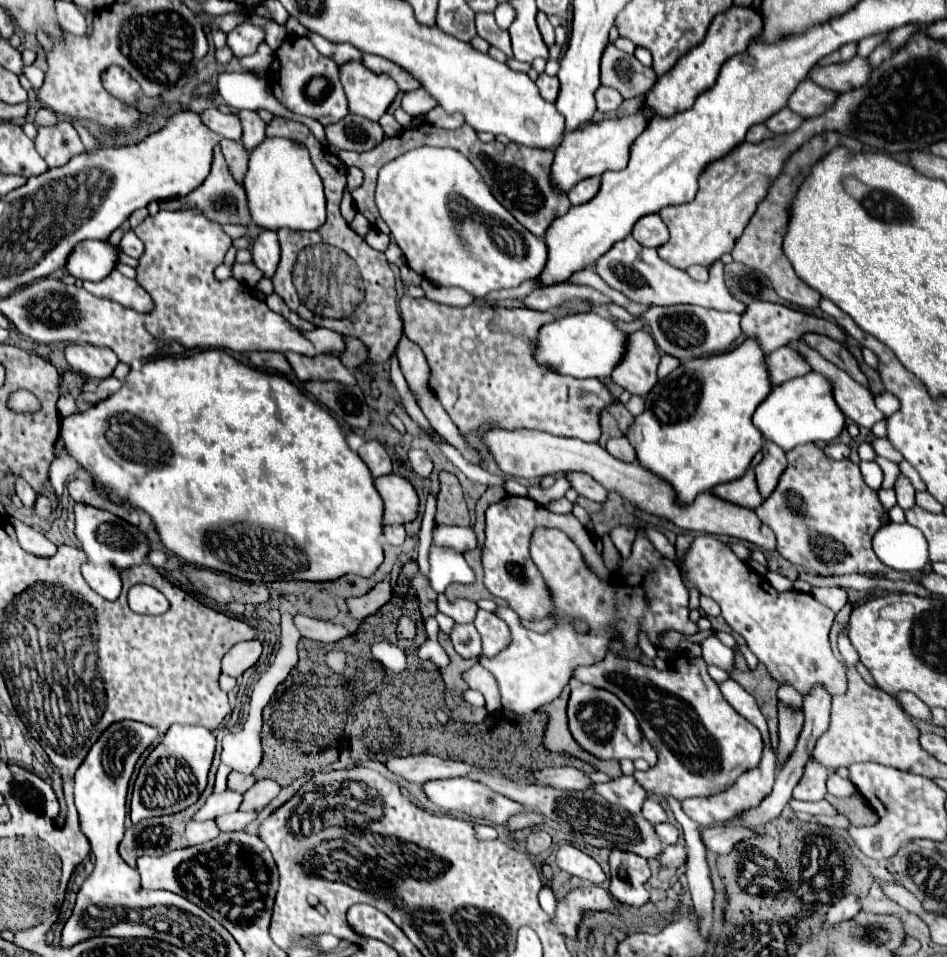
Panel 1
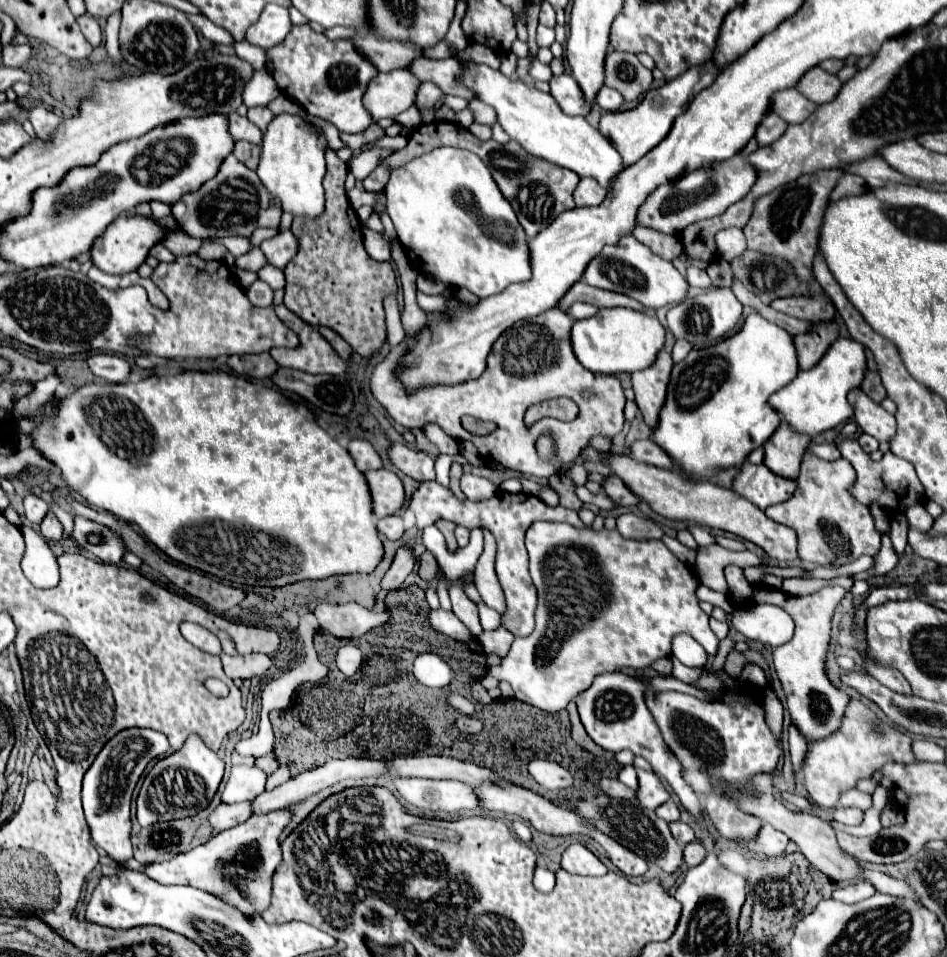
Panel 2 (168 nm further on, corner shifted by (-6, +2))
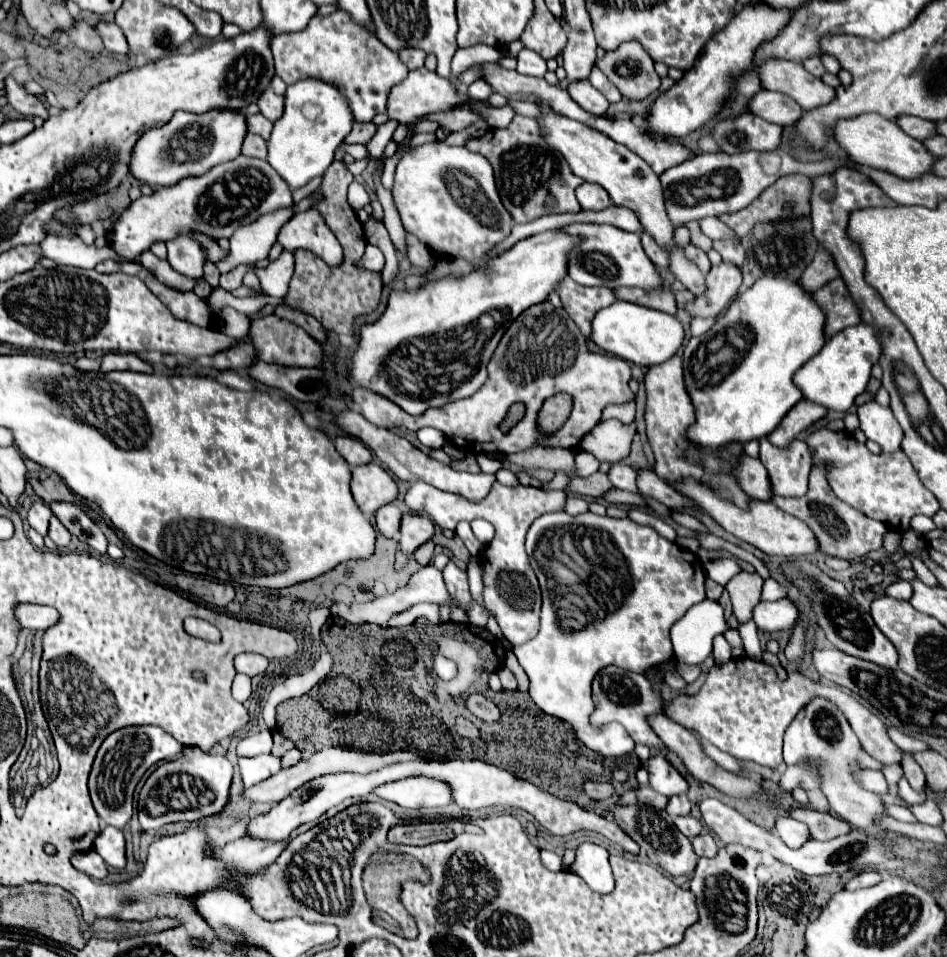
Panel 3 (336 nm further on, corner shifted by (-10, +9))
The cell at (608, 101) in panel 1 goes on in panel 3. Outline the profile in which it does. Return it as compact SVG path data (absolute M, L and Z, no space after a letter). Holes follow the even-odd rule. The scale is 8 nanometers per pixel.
M592 68L592 72L590 72L590 84L596 88L596 90L600 90L606 98L608 98L608 102L620 102L622 100L622 94L616 90L616 86L606 78L606 74L600 70L600 68Z

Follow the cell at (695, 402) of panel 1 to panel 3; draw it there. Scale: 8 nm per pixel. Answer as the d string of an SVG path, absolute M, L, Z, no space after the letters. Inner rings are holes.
M760 276L728 306L712 330L690 338L684 348L684 380L696 406L696 424L688 428L688 438L698 446L716 448L728 442L746 444L768 436L780 424L782 416L802 398L800 388L794 384L794 374L826 344L824 322L826 312L796 280Z

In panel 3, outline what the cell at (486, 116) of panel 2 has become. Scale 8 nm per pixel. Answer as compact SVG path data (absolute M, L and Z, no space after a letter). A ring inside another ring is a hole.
M510 102L510 106L518 112L518 114L524 114L524 116L530 116L534 120L540 120L542 118L542 110L538 108L538 104L534 102Z

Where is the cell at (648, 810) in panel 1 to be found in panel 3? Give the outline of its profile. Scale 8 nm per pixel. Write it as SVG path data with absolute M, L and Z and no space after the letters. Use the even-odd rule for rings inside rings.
M678 794L678 796L672 796L670 798L670 804L666 808L666 812L670 816L688 816L690 814L690 800L686 794Z

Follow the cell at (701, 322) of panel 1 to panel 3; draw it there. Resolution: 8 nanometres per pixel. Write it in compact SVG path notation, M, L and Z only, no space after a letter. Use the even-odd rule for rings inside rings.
M720 262L718 266L712 266L706 276L708 292L702 298L696 298L690 304L690 314L694 318L702 316L720 316L728 302L734 298L742 284L742 272L738 266L732 266L730 262Z

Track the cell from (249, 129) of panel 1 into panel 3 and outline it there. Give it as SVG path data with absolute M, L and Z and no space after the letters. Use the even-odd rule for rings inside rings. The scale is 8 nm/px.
M268 88L268 90L258 98L258 106L260 106L260 112L262 112L268 120L276 122L276 120L284 114L284 96L280 96L280 94L276 94L272 88Z

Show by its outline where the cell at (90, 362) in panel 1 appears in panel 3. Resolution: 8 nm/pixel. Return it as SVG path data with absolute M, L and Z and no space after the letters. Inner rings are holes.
M110 352L104 354L102 358L102 372L112 372L112 370L132 370L132 372L152 372L152 366L144 360L140 360L136 354L118 354Z

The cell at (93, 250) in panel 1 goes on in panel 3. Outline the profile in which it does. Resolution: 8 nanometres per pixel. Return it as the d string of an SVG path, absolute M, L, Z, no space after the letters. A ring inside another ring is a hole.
M238 156L232 162L218 164L202 176L190 176L170 188L160 188L150 196L140 196L118 218L110 232L112 248L124 258L138 258L154 242L166 242L178 234L190 236L192 230L212 236L214 240L230 238L234 230L258 220L266 212L292 204L290 186L280 174L260 158Z

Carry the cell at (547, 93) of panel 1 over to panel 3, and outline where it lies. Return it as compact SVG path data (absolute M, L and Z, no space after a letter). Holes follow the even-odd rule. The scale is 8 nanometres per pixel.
M580 80L580 82L570 82L568 86L570 96L590 114L596 116L604 116L608 110L608 100L588 82L588 80Z

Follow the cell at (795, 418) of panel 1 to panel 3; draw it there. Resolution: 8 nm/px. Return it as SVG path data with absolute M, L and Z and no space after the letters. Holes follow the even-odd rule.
M856 324L832 336L824 344L824 348L796 372L796 386L802 390L804 398L822 404L828 410L848 412L856 396L866 390L866 384L870 380L870 370L882 354L880 336L884 334L888 334L888 330L876 330L876 326Z

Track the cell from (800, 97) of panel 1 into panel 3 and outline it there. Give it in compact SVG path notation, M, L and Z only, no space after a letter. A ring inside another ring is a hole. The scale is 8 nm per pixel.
M760 90L760 94L754 94L752 102L748 102L748 114L760 116L772 124L788 126L802 116L802 108L790 96Z

